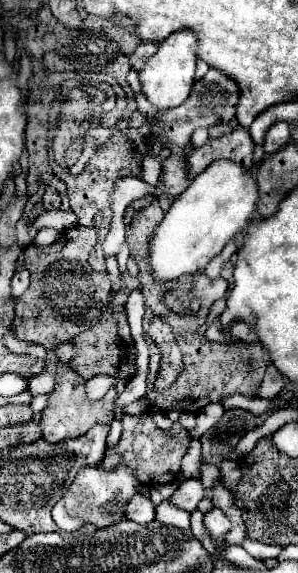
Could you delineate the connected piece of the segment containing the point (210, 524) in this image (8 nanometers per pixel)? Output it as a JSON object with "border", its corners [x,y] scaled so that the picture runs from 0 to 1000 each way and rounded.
{"border":[[[715,883],[695,897],[688,897],[688,918],[695,918],[695,925],[708,928],[708,935],[715,935],[715,942],[728,942],[735,949],[755,949],[755,932],[762,932],[762,925],[775,921],[775,911],[768,911],[768,904],[742,894],[742,887],[728,887],[728,883]]]}

